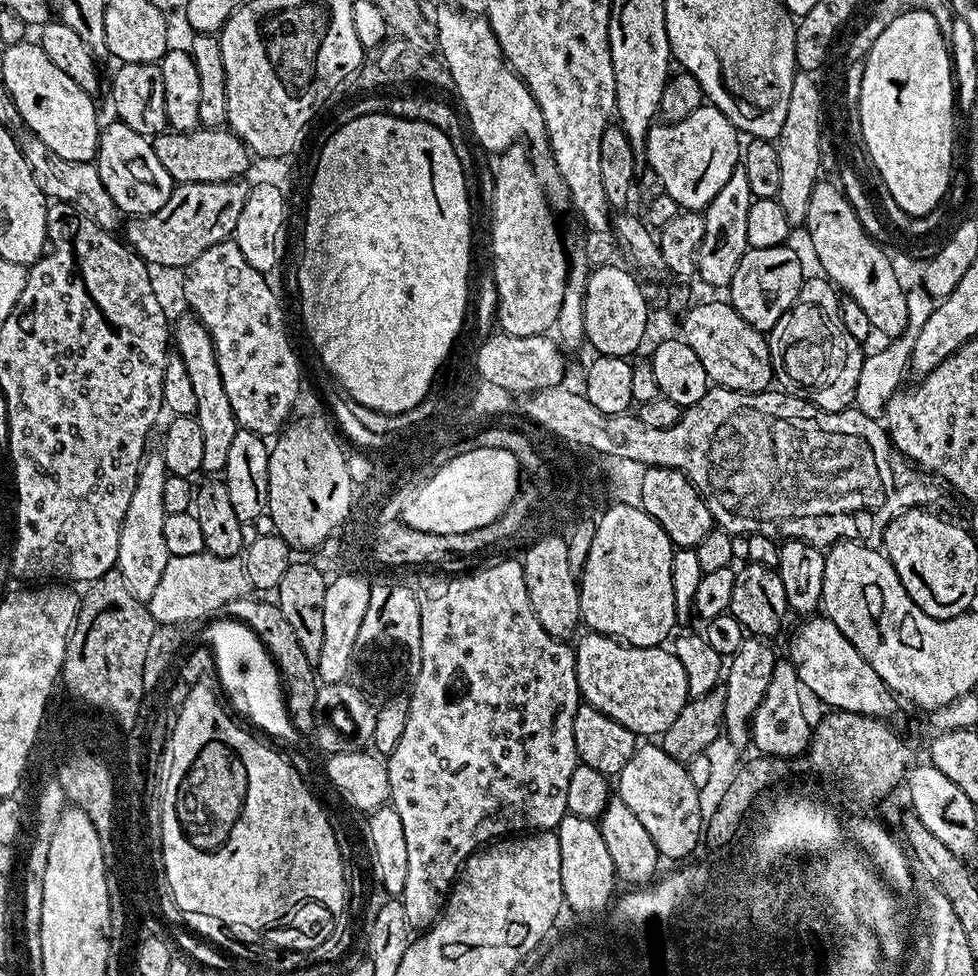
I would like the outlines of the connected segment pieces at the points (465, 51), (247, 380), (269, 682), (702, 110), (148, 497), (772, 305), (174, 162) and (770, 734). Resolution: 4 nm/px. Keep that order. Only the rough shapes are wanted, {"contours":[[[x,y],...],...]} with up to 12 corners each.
{"contours":[[[452,2],[434,15],[471,139],[523,142],[548,203],[570,201],[542,110],[488,19]],[[236,240],[183,269],[237,425],[265,438],[302,379],[280,300]],[[211,619],[202,638],[221,687],[244,692],[261,733],[296,742],[280,675],[249,627]],[[707,102],[653,123],[643,155],[663,195],[703,210],[742,160]],[[145,455],[118,534],[115,571],[141,602],[169,557],[163,455]],[[792,246],[749,248],[726,289],[767,334],[805,279]],[[227,127],[152,140],[176,184],[241,179],[248,147]],[[777,659],[754,714],[759,755],[807,753],[813,725],[791,660]]]}

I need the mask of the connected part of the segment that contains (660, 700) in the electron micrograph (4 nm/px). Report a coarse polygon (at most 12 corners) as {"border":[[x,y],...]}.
{"border":[[594,631],[574,644],[583,703],[637,738],[690,699],[664,646]]}

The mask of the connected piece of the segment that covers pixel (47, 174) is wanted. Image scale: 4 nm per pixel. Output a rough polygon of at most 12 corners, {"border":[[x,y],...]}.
{"border":[[19,137],[45,199],[74,203],[106,232],[122,214],[95,163],[70,162]]}

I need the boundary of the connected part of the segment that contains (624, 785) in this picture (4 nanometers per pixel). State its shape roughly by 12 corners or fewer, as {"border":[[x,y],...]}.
{"border":[[659,743],[622,766],[618,799],[661,857],[699,846],[700,789]]}

